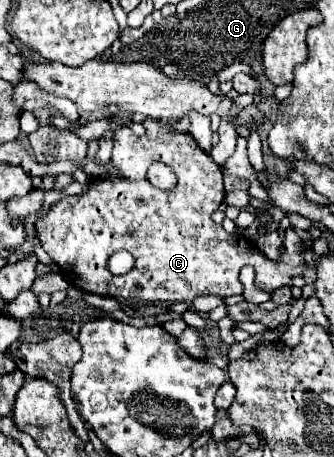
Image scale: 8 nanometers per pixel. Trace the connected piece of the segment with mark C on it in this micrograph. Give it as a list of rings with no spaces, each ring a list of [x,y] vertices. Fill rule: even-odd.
[[[146,119],[144,121],[144,127],[148,127],[148,131],[146,131],[146,135],[144,137],[138,137],[138,135],[134,135],[132,133],[132,129],[128,129],[128,127],[122,127],[122,129],[116,129],[116,133],[114,133],[114,145],[116,145],[116,153],[112,155],[112,159],[110,159],[110,165],[112,167],[116,167],[118,169],[118,173],[120,175],[102,175],[102,177],[96,177],[96,179],[92,179],[90,181],[90,185],[88,185],[88,189],[82,193],[82,195],[66,195],[66,197],[62,197],[58,203],[54,203],[52,207],[50,207],[50,211],[42,217],[42,219],[38,219],[36,221],[36,237],[40,239],[40,243],[42,243],[42,247],[44,247],[44,251],[56,261],[56,265],[60,267],[60,271],[62,271],[62,275],[64,275],[64,279],[70,283],[70,285],[74,285],[74,287],[78,287],[78,289],[82,289],[82,291],[86,291],[86,293],[96,293],[96,295],[108,295],[108,297],[122,297],[122,299],[140,299],[140,301],[152,301],[152,303],[156,303],[156,301],[160,301],[160,303],[192,303],[196,297],[200,297],[200,295],[216,295],[216,297],[230,297],[230,295],[242,295],[242,283],[240,283],[240,279],[238,279],[238,273],[240,273],[240,269],[244,267],[244,265],[252,265],[254,269],[256,269],[256,277],[254,277],[254,285],[258,287],[258,289],[262,289],[262,291],[276,291],[278,287],[284,287],[284,285],[288,285],[290,283],[290,279],[292,277],[296,277],[296,275],[302,275],[302,271],[306,269],[304,267],[304,261],[302,261],[302,239],[292,231],[292,229],[288,229],[286,231],[286,235],[284,235],[284,243],[280,245],[280,257],[274,261],[274,259],[270,259],[270,257],[266,257],[254,243],[250,243],[250,239],[246,239],[244,235],[230,235],[230,233],[226,233],[224,229],[222,229],[222,225],[216,225],[214,221],[212,221],[212,213],[218,209],[218,205],[224,201],[224,195],[226,195],[226,191],[224,191],[224,185],[222,185],[222,167],[220,165],[216,165],[216,161],[210,157],[210,153],[206,153],[206,151],[202,151],[200,147],[198,147],[198,143],[196,143],[196,139],[190,135],[190,133],[182,133],[182,131],[176,131],[170,123],[160,123],[160,121],[156,121],[156,119]],[[156,161],[160,161],[160,163],[164,163],[164,165],[168,165],[176,175],[178,175],[178,183],[176,183],[176,187],[174,189],[170,189],[170,191],[162,191],[162,189],[158,189],[158,187],[154,187],[148,179],[146,179],[146,173],[148,173],[148,167],[152,165],[152,163],[156,163]],[[120,249],[126,249],[126,251],[130,251],[132,255],[134,255],[134,259],[136,259],[136,263],[134,263],[134,269],[132,271],[128,271],[126,275],[112,275],[110,271],[108,271],[108,267],[106,267],[106,263],[108,263],[108,257],[112,255],[112,253],[116,253],[116,251],[120,251]]]

